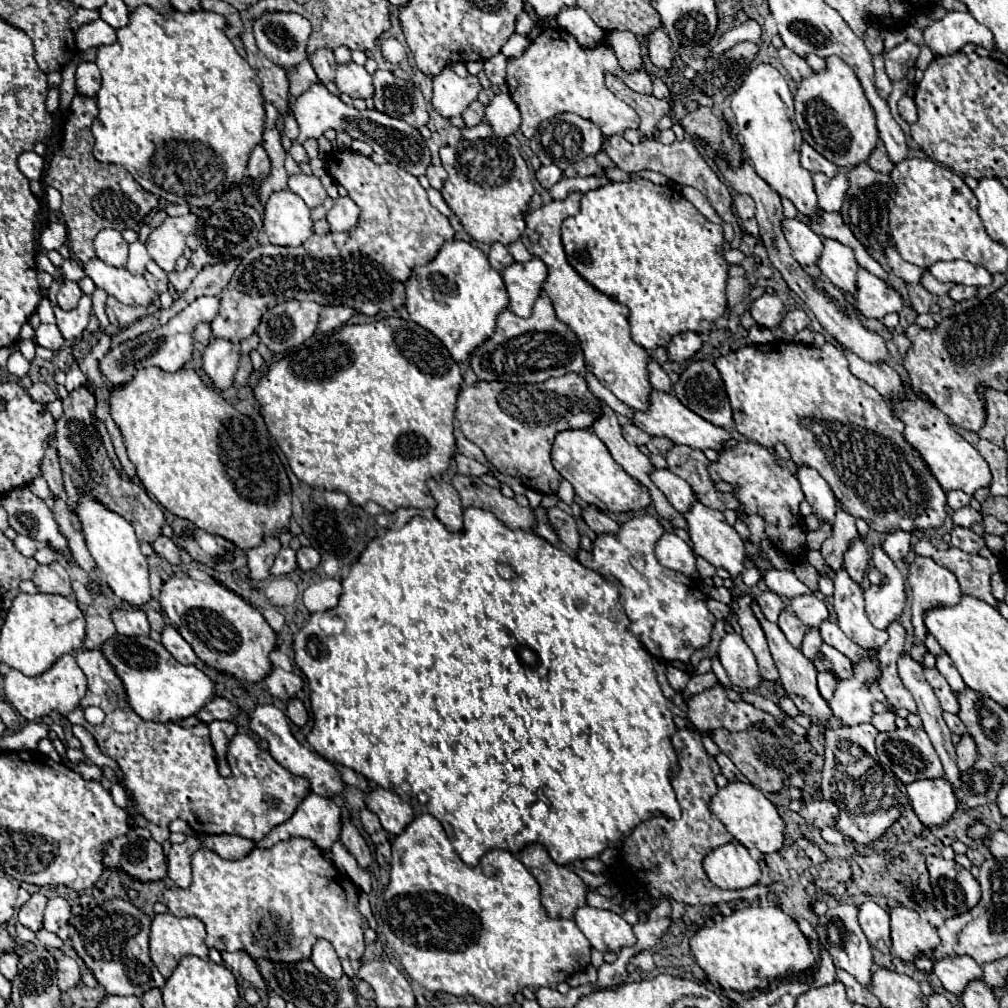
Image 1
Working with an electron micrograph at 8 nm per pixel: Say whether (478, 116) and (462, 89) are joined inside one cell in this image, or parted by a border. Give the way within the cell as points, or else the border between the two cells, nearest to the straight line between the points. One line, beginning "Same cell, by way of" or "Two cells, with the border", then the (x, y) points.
Two cells, with the border (461, 116), (462, 112), (472, 102), (475, 102), (477, 99)

